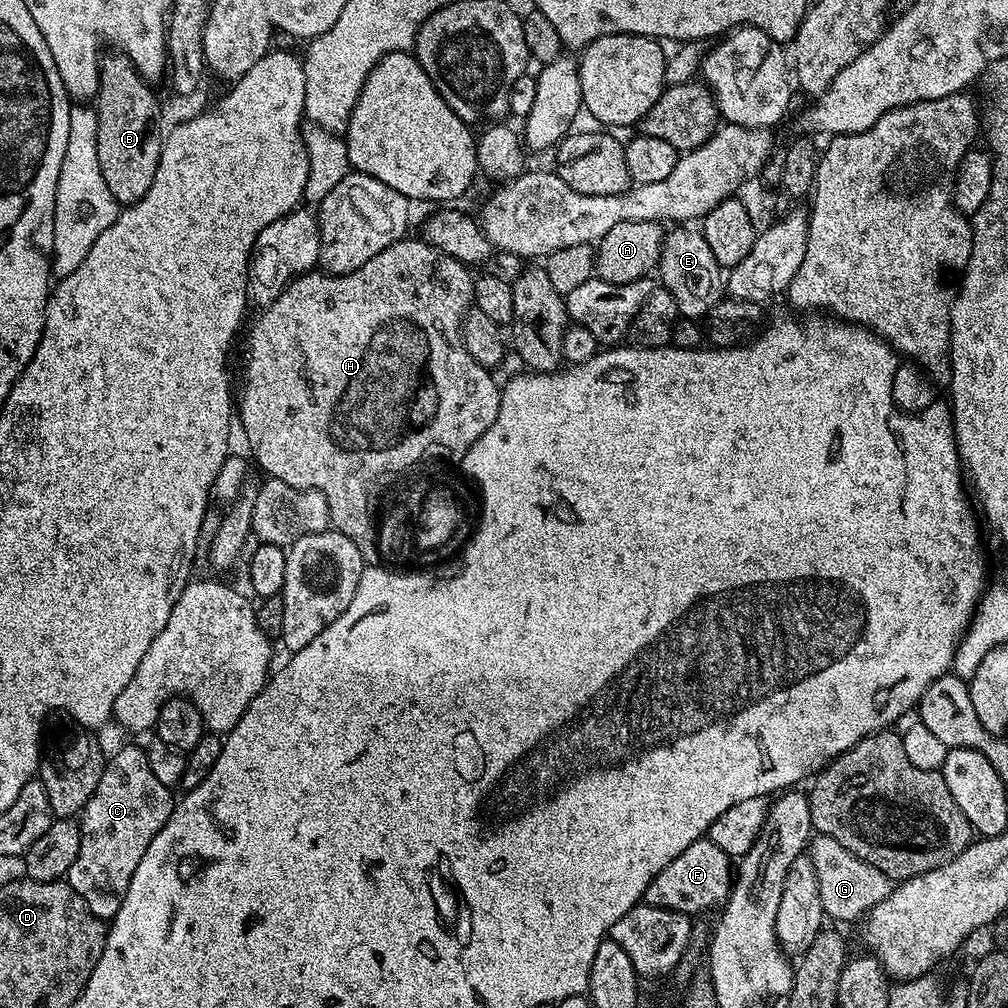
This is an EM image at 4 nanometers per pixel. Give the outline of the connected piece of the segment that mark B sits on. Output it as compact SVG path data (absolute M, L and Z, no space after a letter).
M123 54L105 55L100 61L100 89L94 97L98 118L98 166L102 166L102 178L110 186L117 204L127 206L138 202L150 190L154 174L158 170L164 136L160 132L160 104L152 93L153 85L141 76L140 71Z

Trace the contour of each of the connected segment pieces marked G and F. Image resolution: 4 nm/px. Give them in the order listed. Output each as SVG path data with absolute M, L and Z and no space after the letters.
M813 835L806 854L812 860L814 874L818 874L818 894L822 898L825 917L859 921L892 892L893 881L889 880L885 872L850 854L850 850L846 850L842 842L834 842L834 838Z
M705 838L686 846L686 850L682 850L682 854L678 854L678 858L666 866L666 870L656 875L654 882L650 882L644 892L643 903L685 914L704 914L702 912L707 908L719 909L728 899L733 879L733 861L725 852L718 850L712 840Z

